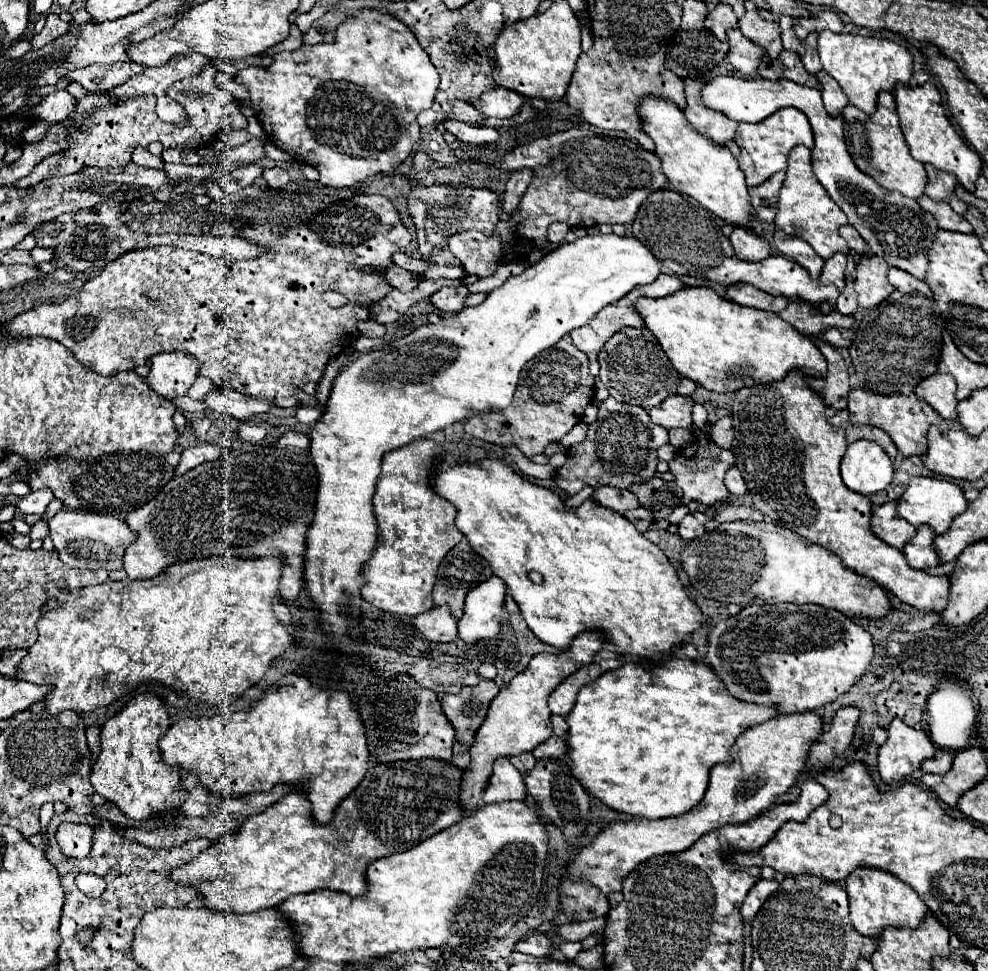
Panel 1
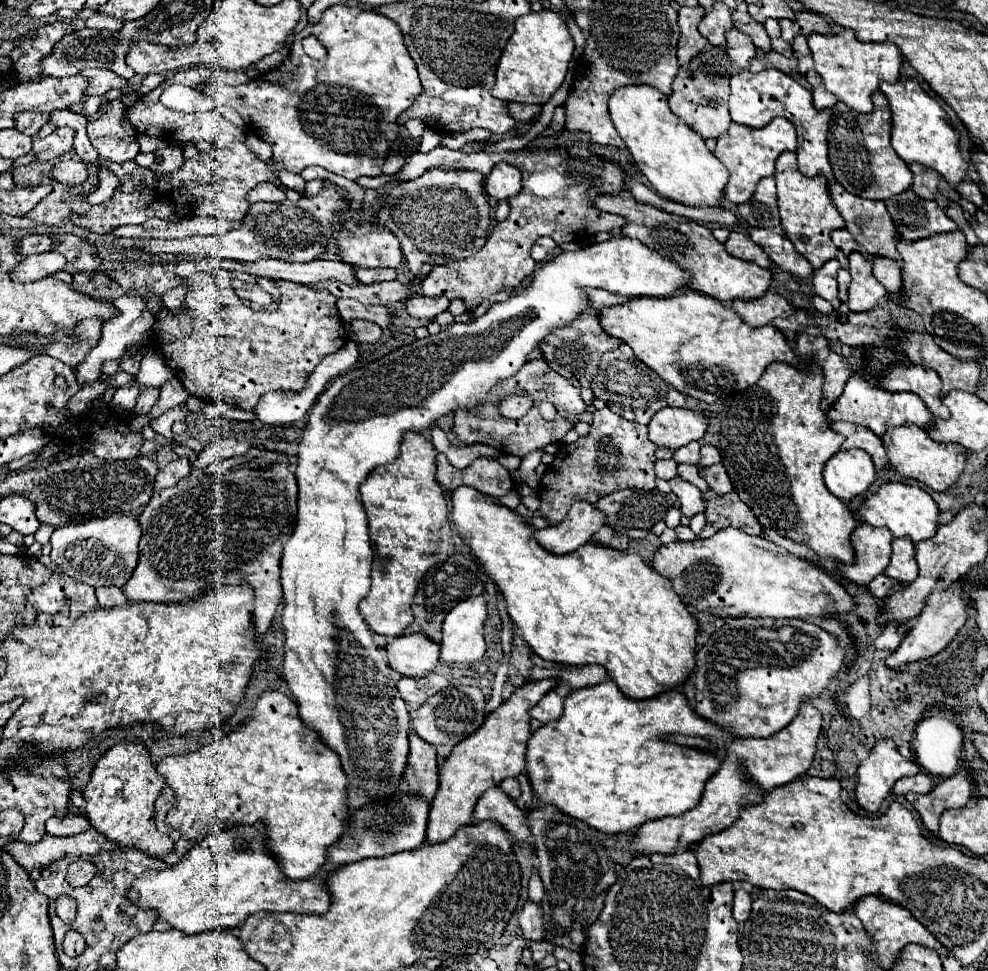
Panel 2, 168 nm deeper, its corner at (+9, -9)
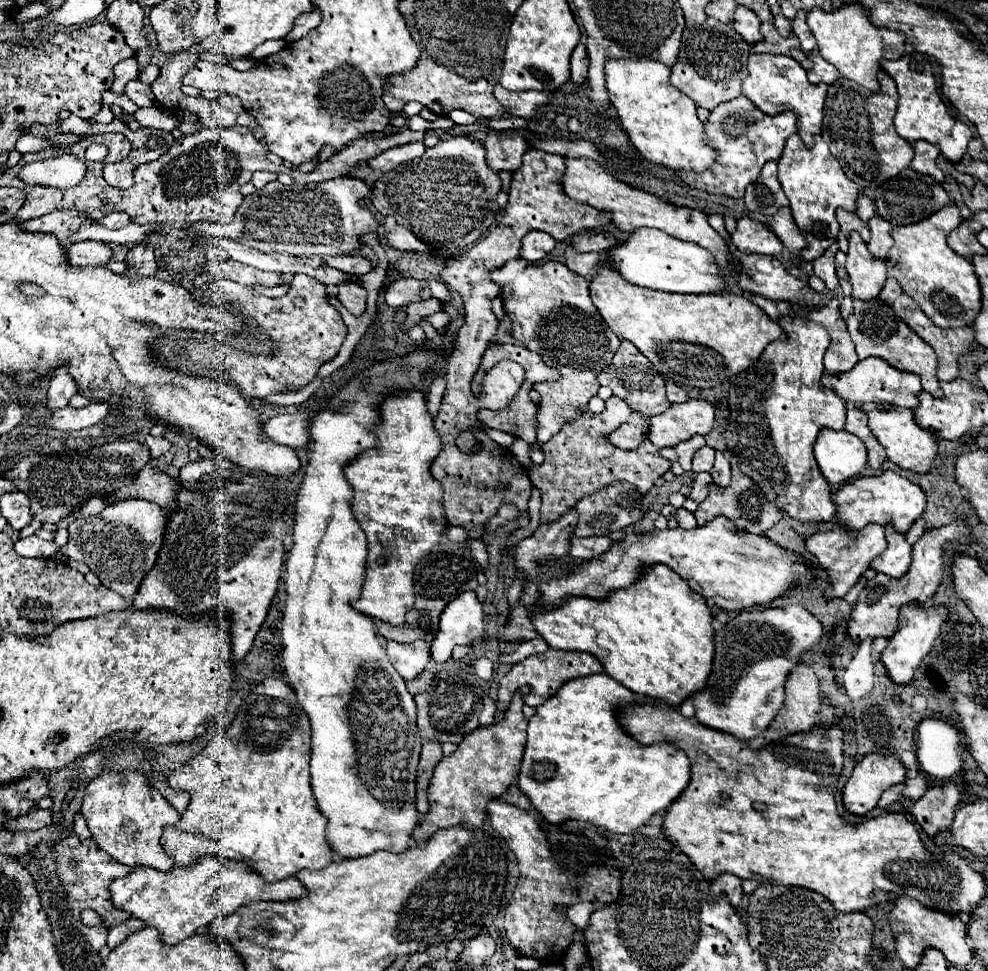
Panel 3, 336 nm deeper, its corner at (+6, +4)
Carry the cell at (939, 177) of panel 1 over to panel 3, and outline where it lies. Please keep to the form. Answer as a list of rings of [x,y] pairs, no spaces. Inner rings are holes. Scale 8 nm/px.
[[[916,141],[916,143],[912,143],[912,147],[914,147],[916,155],[914,155],[910,167],[916,169],[918,173],[932,175],[938,183],[942,183],[944,181],[944,173],[936,165],[940,149],[936,149],[936,145],[930,145],[928,141]]]

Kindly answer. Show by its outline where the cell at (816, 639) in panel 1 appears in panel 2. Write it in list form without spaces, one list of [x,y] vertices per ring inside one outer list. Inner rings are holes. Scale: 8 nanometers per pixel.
[[[727,618],[725,624],[707,640],[707,644],[699,646],[699,650],[695,652],[695,658],[697,658],[697,666],[695,666],[695,686],[697,686],[697,692],[695,692],[695,712],[699,712],[703,718],[719,724],[719,726],[729,726],[733,736],[753,736],[753,738],[769,738],[773,736],[775,732],[783,730],[795,716],[797,716],[797,710],[801,704],[805,704],[805,700],[811,700],[815,696],[821,696],[827,692],[827,686],[829,682],[837,676],[837,672],[841,670],[843,666],[843,660],[845,660],[845,650],[841,648],[839,640],[829,634],[827,630],[823,630],[821,626],[817,624],[811,624],[811,622],[805,622],[801,618]]]

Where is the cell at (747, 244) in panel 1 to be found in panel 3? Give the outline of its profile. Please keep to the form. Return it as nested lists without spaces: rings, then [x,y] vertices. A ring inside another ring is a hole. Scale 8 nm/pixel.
[[[750,217],[738,219],[738,227],[732,233],[732,241],[742,253],[760,253],[774,257],[782,251],[782,241],[774,233],[770,233],[766,225]]]

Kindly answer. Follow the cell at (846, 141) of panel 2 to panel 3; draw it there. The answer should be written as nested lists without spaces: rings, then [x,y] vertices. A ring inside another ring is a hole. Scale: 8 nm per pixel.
[[[880,71],[880,91],[876,93],[842,77],[828,85],[822,137],[828,143],[830,153],[842,165],[844,173],[862,189],[872,189],[872,185],[882,185],[886,179],[896,177],[900,169],[906,169],[914,157],[912,145],[894,129],[892,119],[896,105],[896,83],[884,71]]]

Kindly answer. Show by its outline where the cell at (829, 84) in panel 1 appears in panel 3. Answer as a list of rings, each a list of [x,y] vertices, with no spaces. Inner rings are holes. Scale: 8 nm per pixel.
[[[812,49],[808,53],[808,57],[814,63],[814,67],[808,71],[808,81],[810,83],[814,83],[814,85],[816,83],[834,83],[840,77],[838,71],[836,71],[836,67],[830,65],[826,59],[822,59],[822,55],[820,55],[818,49]]]

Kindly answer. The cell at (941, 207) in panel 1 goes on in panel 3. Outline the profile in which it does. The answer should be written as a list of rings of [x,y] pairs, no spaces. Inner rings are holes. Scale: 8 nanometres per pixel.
[[[904,169],[902,173],[898,173],[896,177],[884,181],[874,193],[872,199],[876,201],[876,213],[880,217],[884,217],[886,221],[890,221],[892,225],[910,225],[910,223],[918,223],[926,217],[930,217],[932,213],[936,213],[938,209],[946,207],[952,203],[952,199],[948,197],[948,193],[942,189],[942,185],[930,177],[930,175],[922,175],[916,173],[914,169]]]

